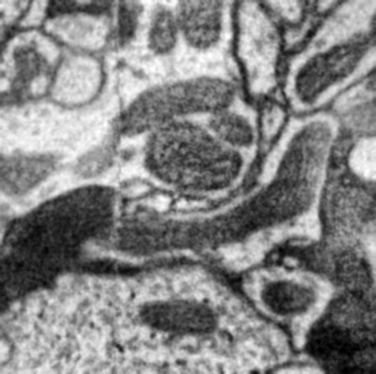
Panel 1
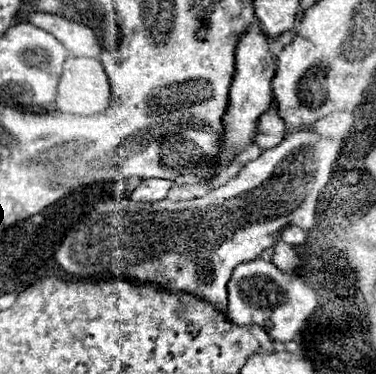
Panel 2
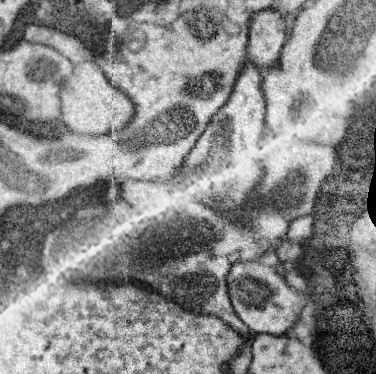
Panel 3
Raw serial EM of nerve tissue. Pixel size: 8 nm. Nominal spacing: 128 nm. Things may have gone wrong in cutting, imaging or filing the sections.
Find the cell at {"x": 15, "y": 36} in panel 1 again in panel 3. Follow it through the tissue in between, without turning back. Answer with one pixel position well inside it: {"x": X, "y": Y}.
{"x": 22, "y": 82}

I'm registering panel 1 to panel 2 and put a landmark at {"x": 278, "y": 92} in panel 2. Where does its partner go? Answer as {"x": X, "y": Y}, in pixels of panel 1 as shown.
{"x": 281, "y": 93}

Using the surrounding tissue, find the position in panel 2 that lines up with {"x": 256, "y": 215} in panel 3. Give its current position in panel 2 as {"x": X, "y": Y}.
{"x": 249, "y": 214}

